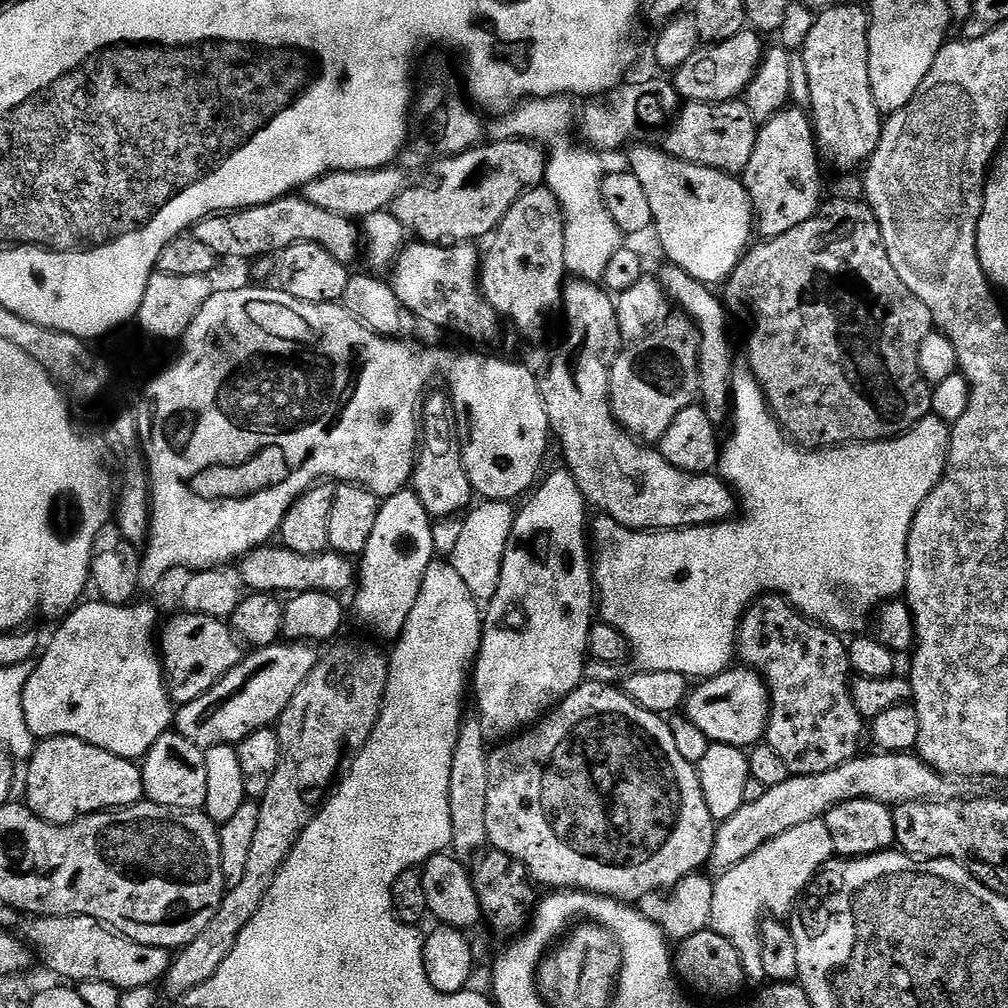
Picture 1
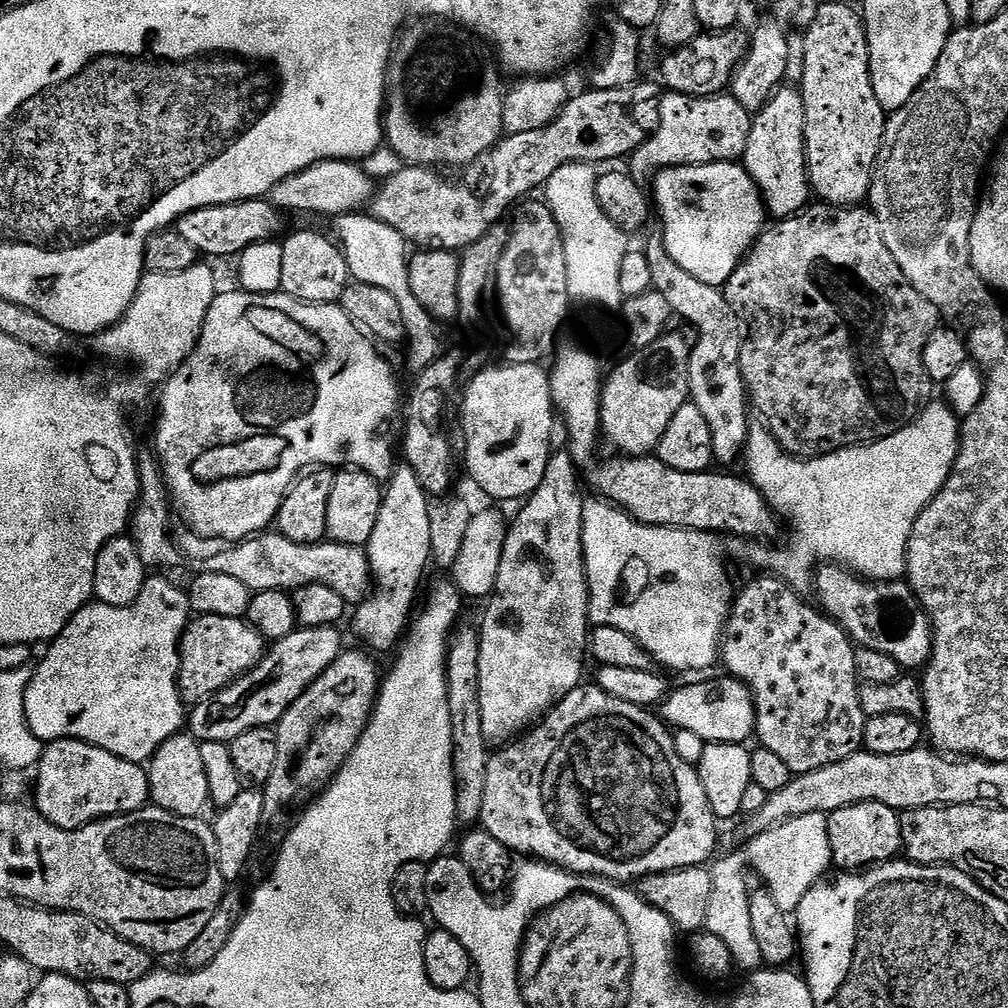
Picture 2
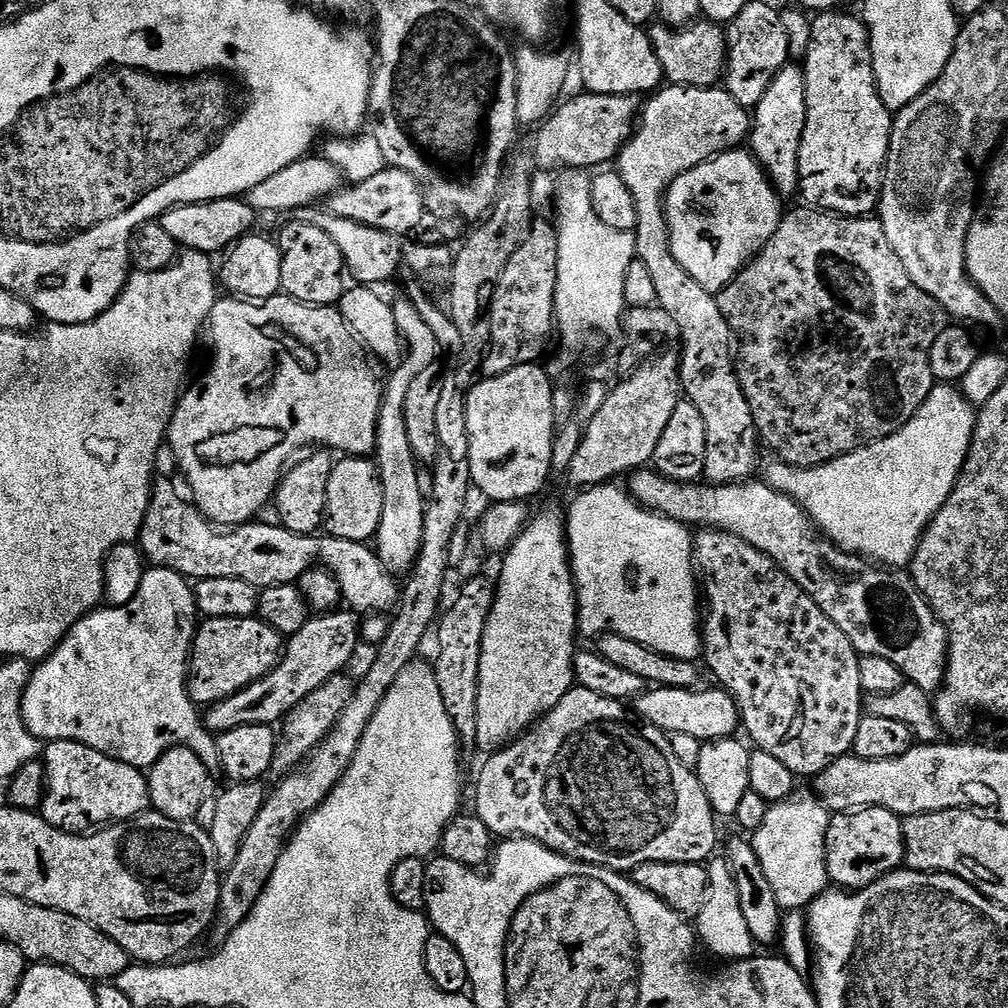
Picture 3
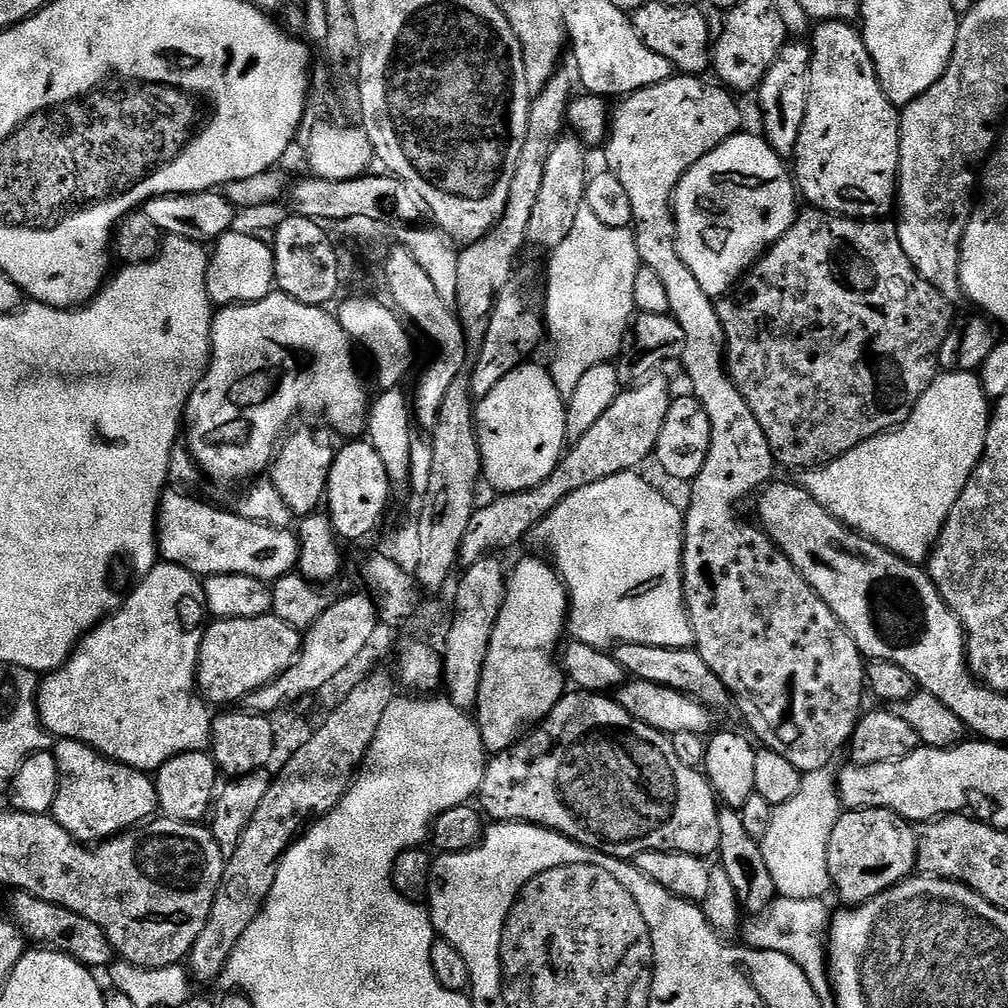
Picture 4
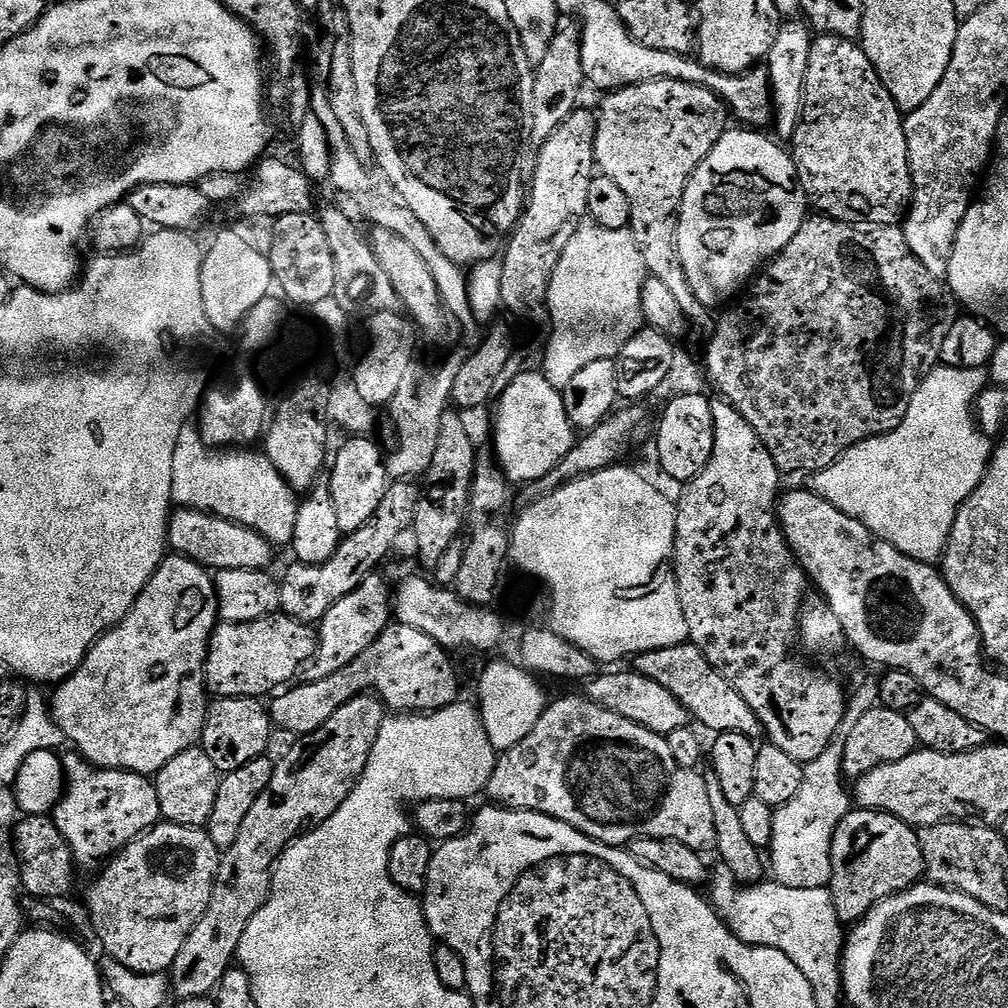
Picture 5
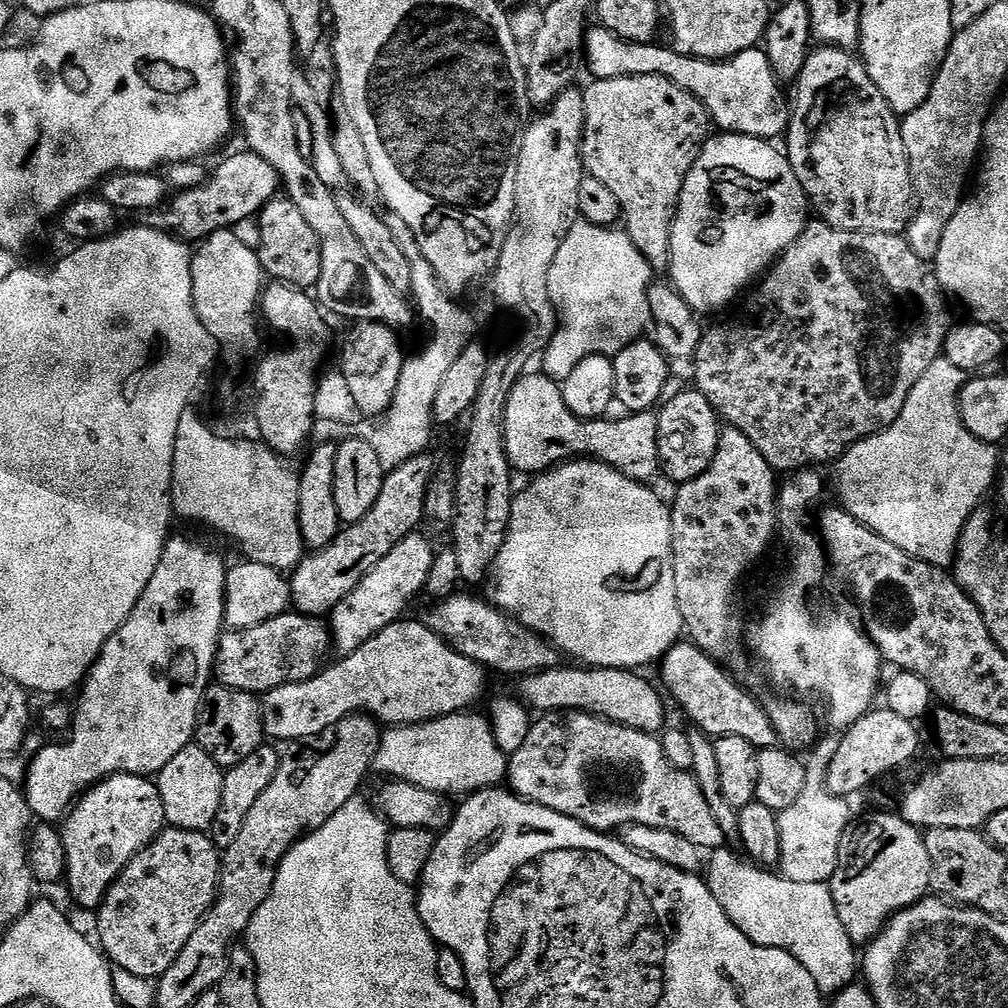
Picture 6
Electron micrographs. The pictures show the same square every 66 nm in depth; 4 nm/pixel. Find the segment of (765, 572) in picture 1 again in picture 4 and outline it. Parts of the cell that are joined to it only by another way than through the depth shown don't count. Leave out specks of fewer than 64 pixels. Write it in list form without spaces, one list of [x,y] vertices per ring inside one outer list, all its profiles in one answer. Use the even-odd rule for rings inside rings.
[[[944,372],[918,398],[903,426],[862,442],[862,446],[819,470],[805,471],[802,487],[853,532],[859,532],[903,560],[923,565],[940,539],[940,531],[950,510],[954,510],[954,502],[958,502],[958,494],[966,490],[966,482],[970,482],[982,458],[989,415],[990,401],[976,372]],[[639,471],[614,474],[610,478],[602,478],[602,482],[594,482],[590,486],[582,486],[582,490],[574,490],[557,508],[545,516],[534,529],[534,536],[549,552],[551,563],[557,575],[567,585],[570,593],[570,607],[567,618],[567,631],[571,639],[586,642],[586,646],[594,646],[601,650],[611,649],[618,644],[645,644],[646,646],[662,646],[663,648],[692,648],[692,627],[688,621],[688,608],[684,605],[684,583],[682,582],[682,550],[684,549],[684,517],[681,509],[676,509],[658,489],[647,484],[640,477]]]

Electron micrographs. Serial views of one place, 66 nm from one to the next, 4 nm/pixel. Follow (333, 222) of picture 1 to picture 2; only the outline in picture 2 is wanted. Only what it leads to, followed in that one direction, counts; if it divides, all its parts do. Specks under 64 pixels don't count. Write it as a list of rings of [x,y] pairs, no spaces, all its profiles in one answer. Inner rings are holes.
[[[271,199],[240,200],[236,204],[215,204],[187,212],[176,221],[174,230],[182,234],[182,238],[186,238],[186,242],[190,242],[197,253],[236,258],[250,246],[261,244],[264,240],[276,240],[285,231],[284,219],[285,213],[275,208]]]

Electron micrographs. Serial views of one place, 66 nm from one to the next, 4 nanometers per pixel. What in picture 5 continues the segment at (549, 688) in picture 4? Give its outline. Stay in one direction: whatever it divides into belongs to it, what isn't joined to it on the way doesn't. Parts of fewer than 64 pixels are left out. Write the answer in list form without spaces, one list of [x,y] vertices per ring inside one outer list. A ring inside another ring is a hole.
[[[502,658],[490,663],[478,682],[478,711],[490,744],[497,753],[512,749],[534,730],[538,718],[548,705],[548,697],[540,686],[541,681],[530,672],[522,670]]]

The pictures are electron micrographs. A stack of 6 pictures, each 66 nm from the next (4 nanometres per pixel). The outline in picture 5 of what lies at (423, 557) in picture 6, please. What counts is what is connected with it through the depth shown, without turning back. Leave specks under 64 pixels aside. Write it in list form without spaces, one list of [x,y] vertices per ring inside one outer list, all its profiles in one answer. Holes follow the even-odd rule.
[[[380,574],[367,576],[353,592],[342,598],[342,602],[334,602],[334,606],[326,610],[323,620],[319,621],[316,655],[307,665],[307,679],[330,678],[338,674],[338,670],[350,666],[354,658],[363,656],[368,647],[387,630],[393,616],[394,596],[390,591],[390,584],[388,588]]]

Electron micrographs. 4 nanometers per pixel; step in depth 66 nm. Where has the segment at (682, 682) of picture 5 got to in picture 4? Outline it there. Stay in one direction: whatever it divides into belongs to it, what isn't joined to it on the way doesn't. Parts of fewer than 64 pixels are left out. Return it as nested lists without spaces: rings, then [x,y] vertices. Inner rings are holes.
[[[618,644],[615,645],[614,655],[618,666],[631,679],[654,682],[663,688],[673,688],[682,694],[691,696],[693,700],[699,700],[701,704],[711,710],[718,710],[730,704],[730,697],[726,686],[702,662],[702,658],[692,648],[663,648],[662,646],[646,646],[645,644]]]

